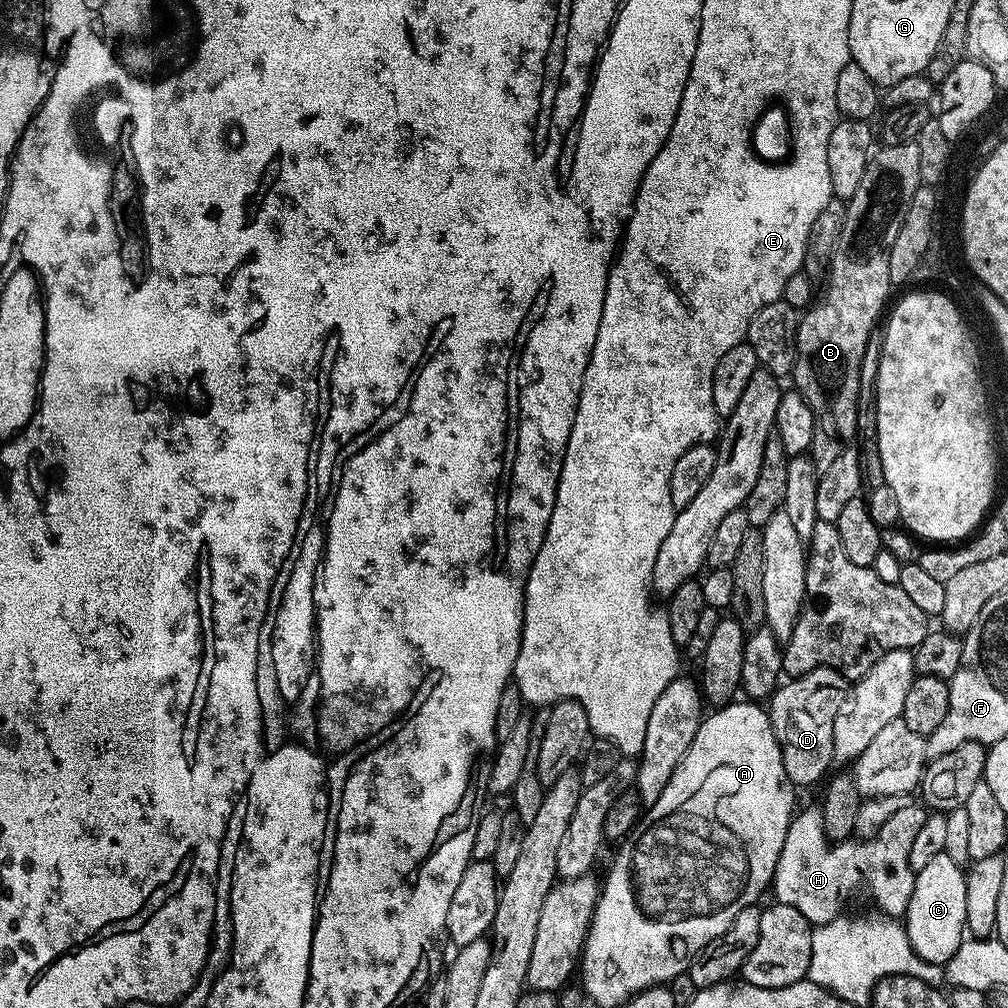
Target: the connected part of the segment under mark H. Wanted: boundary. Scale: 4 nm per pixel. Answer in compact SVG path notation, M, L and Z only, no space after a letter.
M911 802L890 815L874 838L860 843L854 840L841 841L831 847L833 850L816 856L807 853L808 848L816 844L815 834L808 832L807 826L800 822L793 824L788 828L784 849L776 863L773 897L781 904L793 906L815 926L839 917L842 894L854 891L864 879L867 888L876 897L878 908L889 917L901 917L908 908L916 881L915 873L907 870L908 855L912 852L914 838L918 838L918 830L922 830L929 815L927 807Z

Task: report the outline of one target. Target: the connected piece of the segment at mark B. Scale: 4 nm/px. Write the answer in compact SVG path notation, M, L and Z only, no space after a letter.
M844 254L838 256L838 262L834 263L836 276L826 277L828 290L824 294L824 302L817 303L799 317L796 325L796 364L790 377L791 383L796 383L793 384L795 391L808 399L814 414L810 455L817 473L830 470L834 458L838 458L838 454L855 441L862 354L866 354L866 342L885 315L889 303L888 291L893 287L890 282L890 258Z

